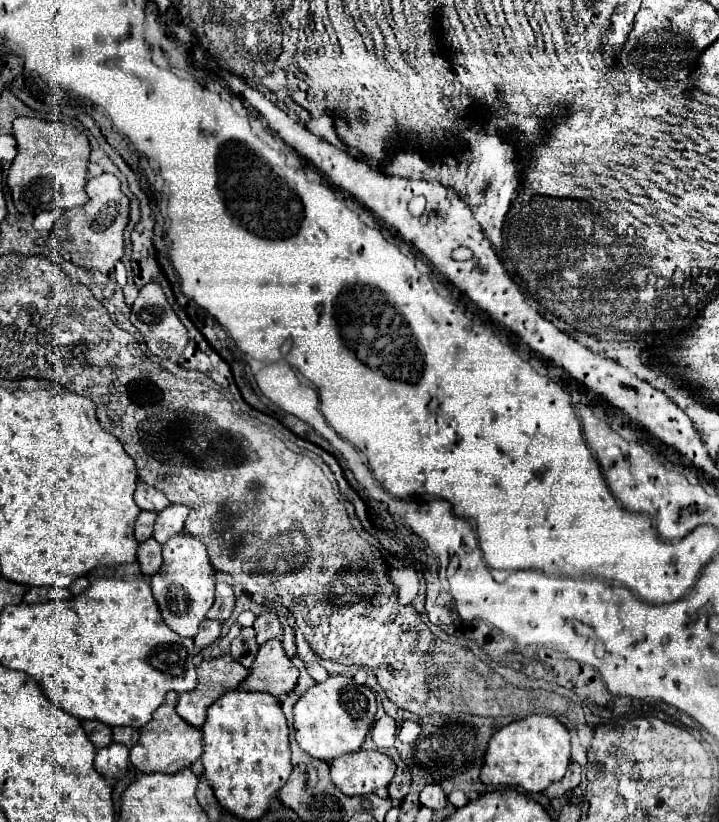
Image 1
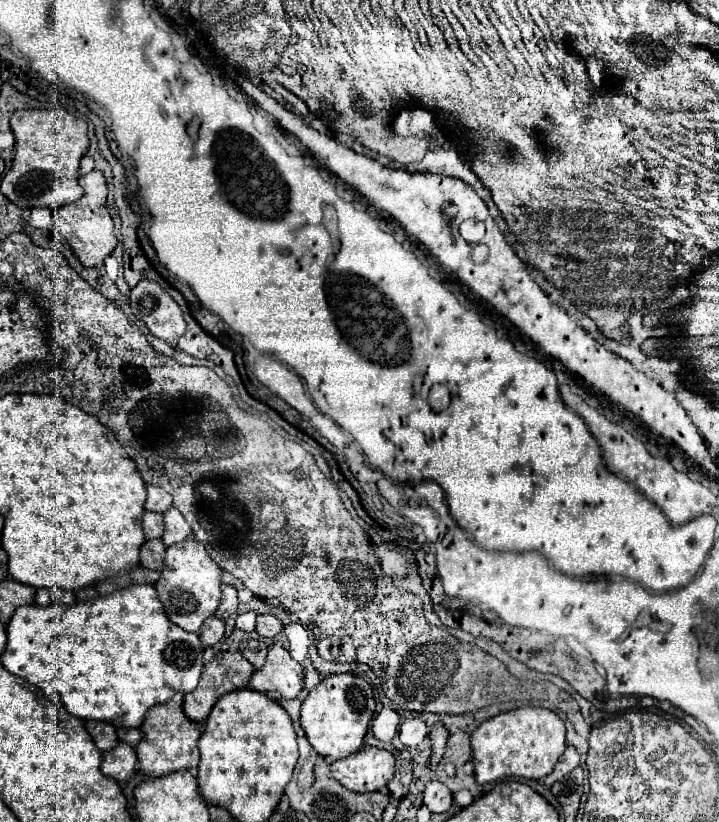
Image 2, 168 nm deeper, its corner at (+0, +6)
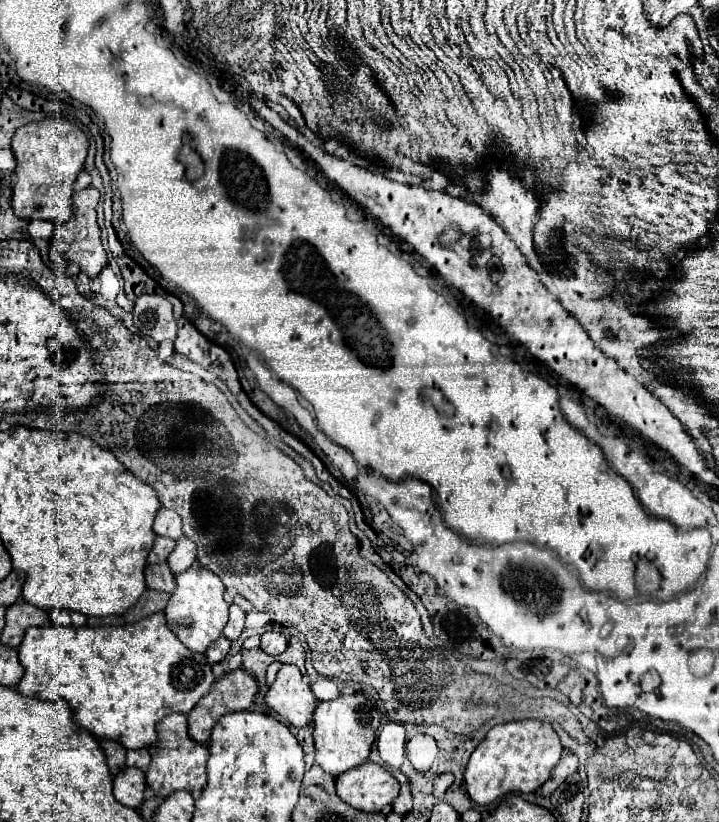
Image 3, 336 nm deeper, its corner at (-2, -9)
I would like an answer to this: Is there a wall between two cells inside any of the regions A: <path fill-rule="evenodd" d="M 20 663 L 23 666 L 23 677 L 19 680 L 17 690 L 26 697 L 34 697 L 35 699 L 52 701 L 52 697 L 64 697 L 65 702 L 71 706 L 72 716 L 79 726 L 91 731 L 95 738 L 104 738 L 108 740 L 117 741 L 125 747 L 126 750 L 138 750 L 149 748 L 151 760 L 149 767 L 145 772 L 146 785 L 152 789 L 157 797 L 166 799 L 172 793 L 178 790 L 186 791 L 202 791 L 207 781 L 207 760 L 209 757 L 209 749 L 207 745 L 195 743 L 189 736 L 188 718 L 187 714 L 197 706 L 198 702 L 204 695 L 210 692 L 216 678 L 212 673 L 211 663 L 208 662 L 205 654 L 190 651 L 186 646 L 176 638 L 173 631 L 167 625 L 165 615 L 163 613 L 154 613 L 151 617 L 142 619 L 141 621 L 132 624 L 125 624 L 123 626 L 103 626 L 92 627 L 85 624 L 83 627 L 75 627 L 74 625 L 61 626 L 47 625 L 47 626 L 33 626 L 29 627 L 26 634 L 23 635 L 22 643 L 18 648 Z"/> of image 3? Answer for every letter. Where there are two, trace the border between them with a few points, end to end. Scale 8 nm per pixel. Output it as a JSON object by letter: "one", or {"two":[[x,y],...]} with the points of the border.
{"A":{"two":[[186,714],[178,712],[167,714],[156,725],[157,738],[149,748]]}}

